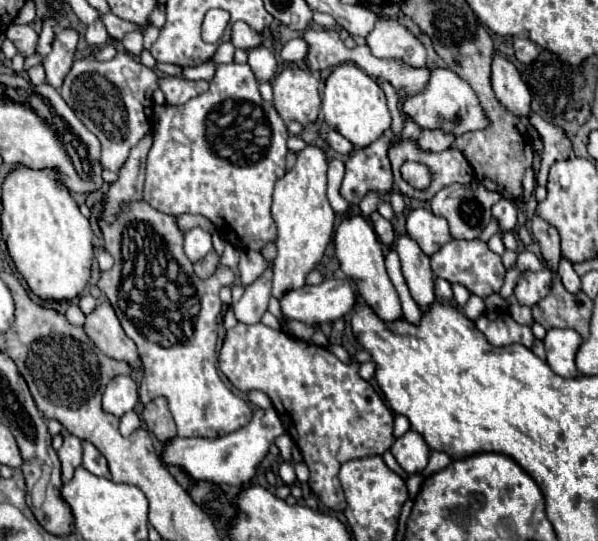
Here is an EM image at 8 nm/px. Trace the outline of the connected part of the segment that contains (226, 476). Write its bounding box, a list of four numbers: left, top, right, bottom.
[160,409,284,485]

